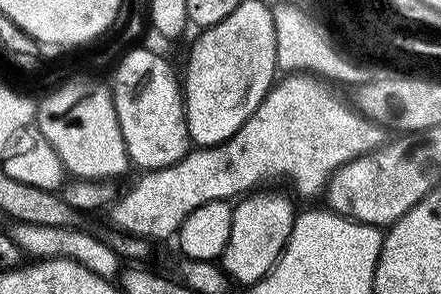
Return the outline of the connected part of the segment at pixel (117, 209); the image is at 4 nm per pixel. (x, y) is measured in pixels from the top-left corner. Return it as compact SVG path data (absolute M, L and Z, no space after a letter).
M288 72L274 82L248 121L227 141L211 148L192 148L177 163L160 169L140 172L139 182L110 206L111 221L116 230L134 237L145 237L152 242L162 237L174 238L183 220L201 203L231 201L258 190L266 181L288 181L296 198L315 197L324 192L331 176L345 163L371 153L384 144L384 126L360 113L350 100L342 101L322 77L308 72Z

